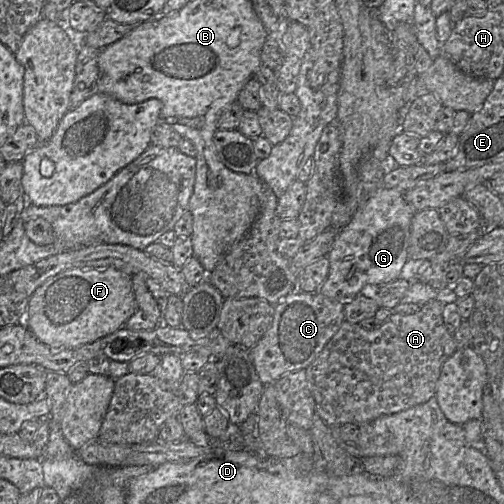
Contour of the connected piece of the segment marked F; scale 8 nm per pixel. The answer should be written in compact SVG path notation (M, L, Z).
M113 267L74 268L49 278L29 296L25 325L50 348L76 348L123 327L135 310L130 276Z

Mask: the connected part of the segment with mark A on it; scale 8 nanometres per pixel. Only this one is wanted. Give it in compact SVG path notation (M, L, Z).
M440 297L429 301L414 314L394 313L374 330L366 330L359 324L344 320L336 334L305 369L315 399L317 417L331 428L345 423L371 422L380 416L425 403L435 396L441 368L457 350L454 337L447 331L443 322L445 304L446 298Z

